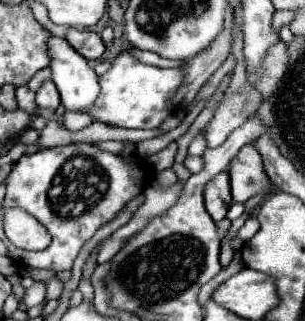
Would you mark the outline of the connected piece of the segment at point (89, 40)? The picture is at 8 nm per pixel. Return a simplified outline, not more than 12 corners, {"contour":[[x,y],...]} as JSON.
{"contour":[[69,28],[65,38],[87,60],[99,60],[103,40],[91,30]]}

